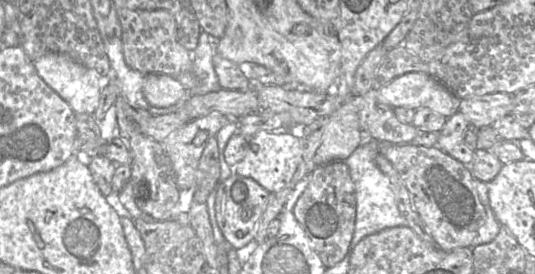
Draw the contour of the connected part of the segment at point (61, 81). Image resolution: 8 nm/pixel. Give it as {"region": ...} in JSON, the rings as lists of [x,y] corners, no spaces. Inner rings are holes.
{"region":[[[49,53],[33,62],[38,75],[76,114],[93,115],[101,96],[101,76],[63,53]]]}

